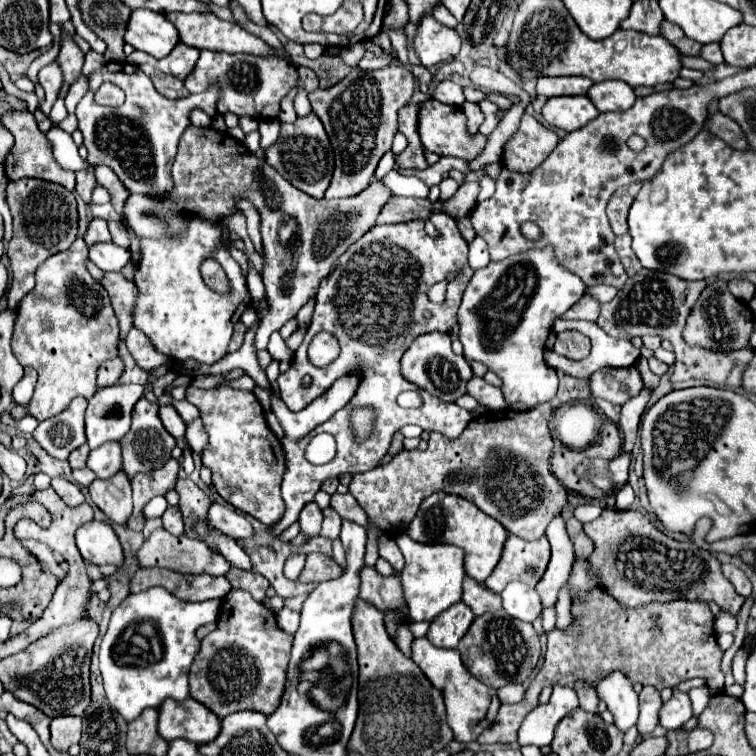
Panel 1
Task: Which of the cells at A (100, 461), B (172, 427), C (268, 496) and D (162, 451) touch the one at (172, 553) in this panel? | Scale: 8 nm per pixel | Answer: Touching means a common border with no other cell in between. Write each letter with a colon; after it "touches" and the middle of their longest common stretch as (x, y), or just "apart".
A: apart
B: apart
C: apart
D: apart

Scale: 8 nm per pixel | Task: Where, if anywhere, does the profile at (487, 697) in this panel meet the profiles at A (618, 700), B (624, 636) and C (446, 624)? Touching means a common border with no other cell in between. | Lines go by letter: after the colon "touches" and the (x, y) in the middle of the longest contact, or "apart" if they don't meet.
A: apart
B: touches (492, 724)
C: touches (438, 646)

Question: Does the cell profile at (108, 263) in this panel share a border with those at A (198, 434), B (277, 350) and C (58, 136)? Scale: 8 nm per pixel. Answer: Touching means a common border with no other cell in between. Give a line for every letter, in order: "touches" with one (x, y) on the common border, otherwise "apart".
A: apart
B: apart
C: apart

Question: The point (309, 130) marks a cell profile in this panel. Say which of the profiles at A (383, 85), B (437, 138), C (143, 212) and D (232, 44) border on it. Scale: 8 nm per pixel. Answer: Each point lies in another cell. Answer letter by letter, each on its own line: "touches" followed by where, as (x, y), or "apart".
A: touches (331, 146)
B: apart
C: touches (290, 183)
D: apart

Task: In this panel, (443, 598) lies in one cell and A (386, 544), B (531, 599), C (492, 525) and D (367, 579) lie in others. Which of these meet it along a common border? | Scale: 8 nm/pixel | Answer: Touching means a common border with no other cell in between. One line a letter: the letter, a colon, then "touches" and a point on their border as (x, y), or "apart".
A: touches (400, 551)
B: apart
C: touches (442, 543)
D: touches (403, 590)

